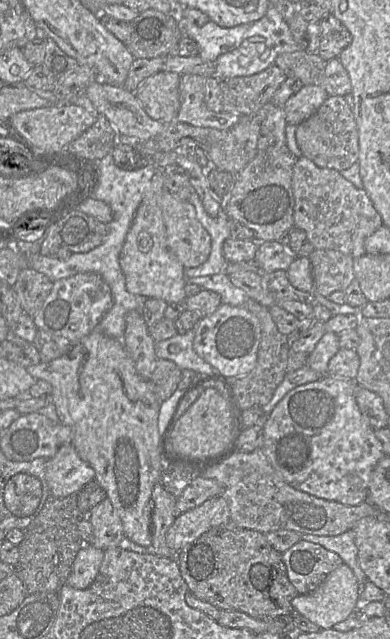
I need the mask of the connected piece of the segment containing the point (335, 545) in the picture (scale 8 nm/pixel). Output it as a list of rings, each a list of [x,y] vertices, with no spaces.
[[[349,530],[336,536],[318,536],[312,534],[301,534],[301,539],[315,544],[319,544],[325,549],[338,554],[344,564],[351,568],[359,583],[359,597],[363,591],[363,585],[368,580],[362,571],[357,557],[357,547],[355,545],[355,534]]]

